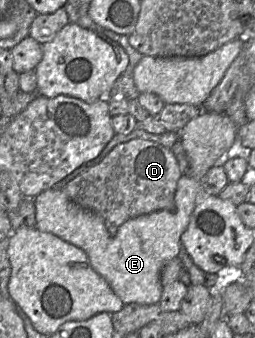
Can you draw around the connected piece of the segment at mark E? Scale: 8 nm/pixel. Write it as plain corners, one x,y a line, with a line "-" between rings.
188,173
182,174
176,187
173,210
160,210
131,218
118,226
112,237
102,217
71,201
63,189
50,188
33,199
35,227
84,250
92,268
107,281
124,305
157,304
163,290
161,270
167,262
178,257
181,235
188,227
197,204
200,185
201,182

